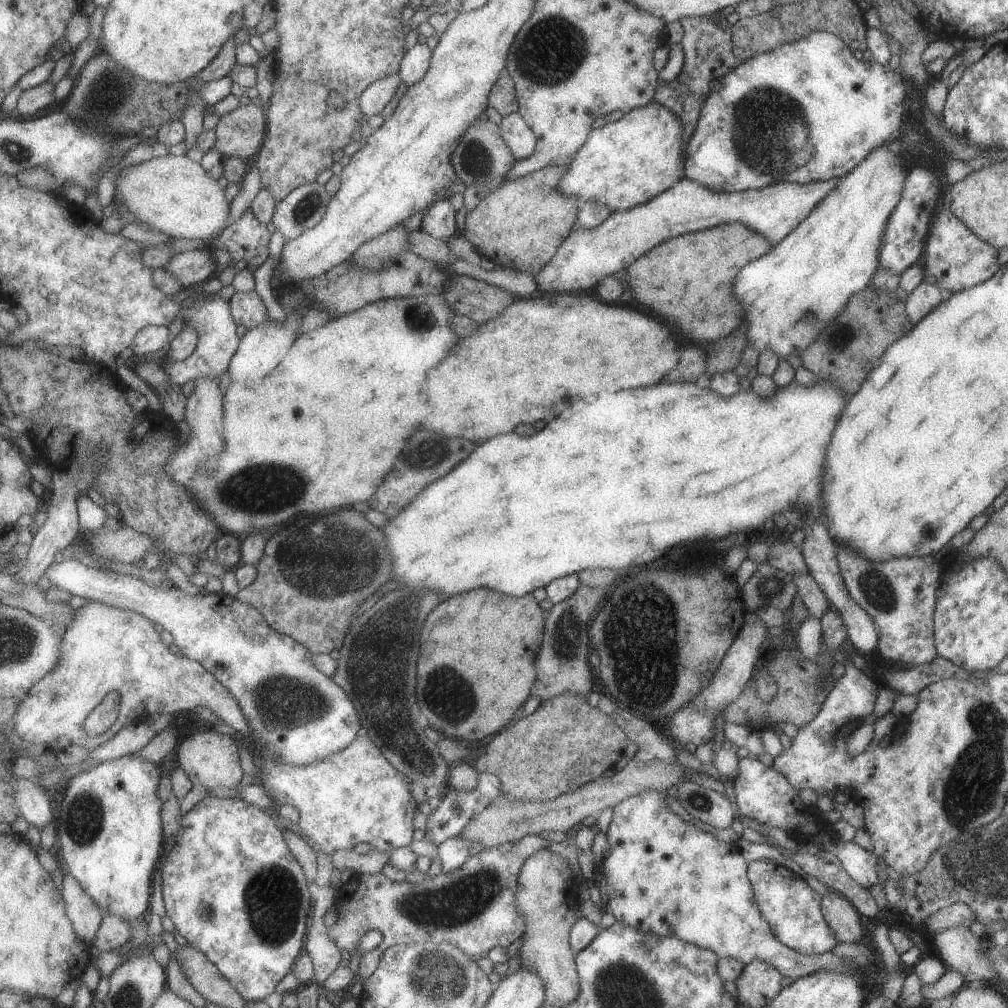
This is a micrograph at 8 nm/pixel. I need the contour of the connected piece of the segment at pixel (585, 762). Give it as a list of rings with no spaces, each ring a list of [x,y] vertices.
[[[560,694],[556,698],[543,700],[534,713],[519,717],[514,724],[501,731],[487,746],[487,753],[478,759],[477,765],[481,772],[491,772],[502,778],[504,795],[510,800],[556,800],[602,777],[606,770],[615,768],[629,743],[626,732],[610,715],[592,707],[586,694]]]

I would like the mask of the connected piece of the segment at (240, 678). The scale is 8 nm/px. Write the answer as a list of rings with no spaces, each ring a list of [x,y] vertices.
[[[66,558],[61,563],[52,564],[46,576],[56,587],[72,595],[83,596],[88,601],[106,602],[124,610],[134,610],[163,625],[174,636],[176,645],[186,657],[202,662],[238,697],[260,746],[266,746],[290,766],[308,766],[332,758],[334,754],[352,746],[365,732],[363,718],[355,699],[339,682],[331,676],[326,676],[326,673],[316,666],[316,653],[296,638],[272,628],[256,606],[245,603],[238,597],[230,596],[224,591],[194,596],[177,587],[165,591],[137,576],[119,571],[104,571],[99,566],[90,567],[74,558]]]

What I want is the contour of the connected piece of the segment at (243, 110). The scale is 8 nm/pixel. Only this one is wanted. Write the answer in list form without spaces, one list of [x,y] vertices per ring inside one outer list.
[[[241,105],[226,113],[217,128],[217,147],[229,158],[252,158],[261,152],[269,131],[267,105]]]

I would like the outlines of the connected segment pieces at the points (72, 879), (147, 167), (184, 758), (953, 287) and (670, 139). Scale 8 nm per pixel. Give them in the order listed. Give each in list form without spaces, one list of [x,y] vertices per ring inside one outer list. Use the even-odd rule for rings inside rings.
[[[74,874],[64,875],[63,895],[68,904],[68,914],[75,923],[76,932],[80,938],[92,944],[102,928],[107,911],[88,894],[88,890],[80,884]]]
[[[169,153],[165,157],[152,158],[138,165],[128,166],[120,172],[115,183],[115,200],[120,200],[124,204],[119,208],[132,210],[138,216],[139,221],[166,232],[172,240],[189,238],[190,240],[212,241],[216,234],[220,234],[228,226],[233,202],[228,200],[226,189],[222,188],[222,184],[202,166],[202,163],[192,160],[189,154]]]
[[[211,728],[208,732],[192,735],[181,742],[177,750],[177,763],[184,767],[196,785],[204,785],[210,789],[238,788],[246,776],[238,743],[240,742],[236,737],[232,738]]]
[[[942,208],[932,220],[921,264],[927,276],[936,278],[940,289],[956,294],[992,278],[1000,268],[998,254],[998,248],[978,238],[950,209]]]
[[[652,100],[648,106],[630,110],[613,123],[606,123],[602,128],[591,130],[584,148],[580,149],[576,160],[571,164],[572,170],[562,178],[560,190],[564,196],[578,196],[583,201],[600,202],[613,212],[630,210],[651,201],[655,196],[666,192],[674,184],[686,179],[684,162],[687,152],[682,152],[684,146],[684,124],[682,120],[664,104]]]

